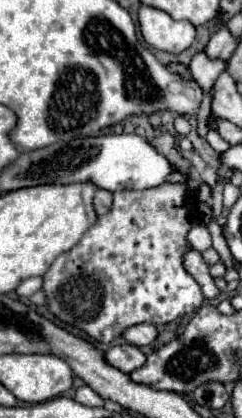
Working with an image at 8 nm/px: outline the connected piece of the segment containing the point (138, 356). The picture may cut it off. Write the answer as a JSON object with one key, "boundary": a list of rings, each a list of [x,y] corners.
{"boundary":[[[129,343],[111,347],[111,349],[105,353],[105,359],[109,361],[109,365],[113,365],[113,367],[125,371],[125,373],[131,373],[131,371],[135,371],[135,369],[141,369],[141,367],[145,365],[145,361],[147,361],[145,353],[143,353],[139,347],[129,345]]]}

